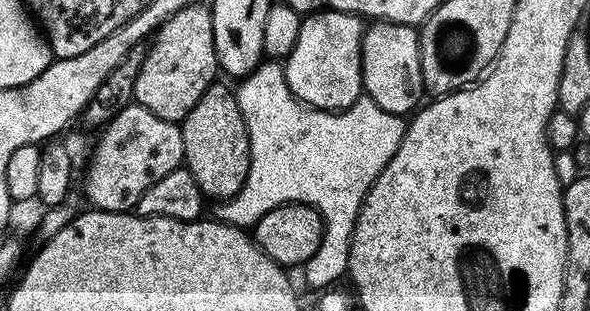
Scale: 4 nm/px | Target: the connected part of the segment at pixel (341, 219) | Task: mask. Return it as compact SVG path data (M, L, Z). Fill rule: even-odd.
M275 59L264 60L238 85L234 95L249 131L251 166L241 191L218 206L218 220L226 221L228 225L254 227L261 215L273 211L278 205L312 205L323 217L323 238L317 254L319 281L323 287L334 286L338 282L335 280L348 272L351 240L363 200L381 171L385 171L389 159L393 159L397 147L401 147L401 139L407 130L404 118L377 107L377 103L366 95L359 96L348 109L315 109L295 98L283 74L283 65Z

